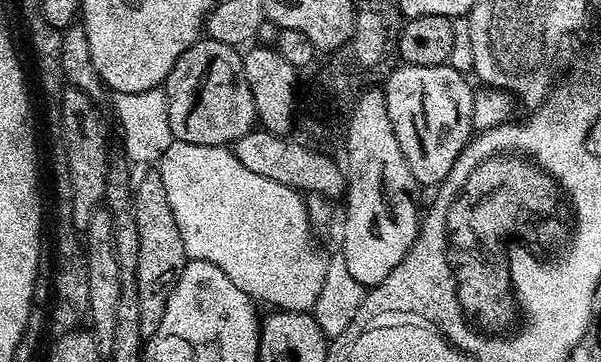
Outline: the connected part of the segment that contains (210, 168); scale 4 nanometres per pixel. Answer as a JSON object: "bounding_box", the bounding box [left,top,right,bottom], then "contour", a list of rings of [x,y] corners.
{"bounding_box":[156,141,327,312],"contour":[[[174,141],[171,147],[163,153],[156,170],[164,181],[164,193],[168,193],[168,205],[172,205],[172,217],[176,217],[176,229],[180,229],[180,241],[184,241],[187,260],[212,261],[212,265],[216,265],[216,269],[224,269],[224,273],[228,273],[228,281],[232,281],[232,285],[236,285],[236,289],[240,289],[259,304],[271,303],[269,306],[279,311],[313,312],[316,297],[320,297],[320,288],[324,285],[327,256],[321,255],[317,245],[314,244],[313,230],[315,228],[312,226],[310,215],[306,209],[306,200],[297,190],[277,181],[270,181],[266,177],[260,177],[257,173],[252,173],[247,166],[240,163],[229,146],[213,147],[212,145],[192,145]]]}

